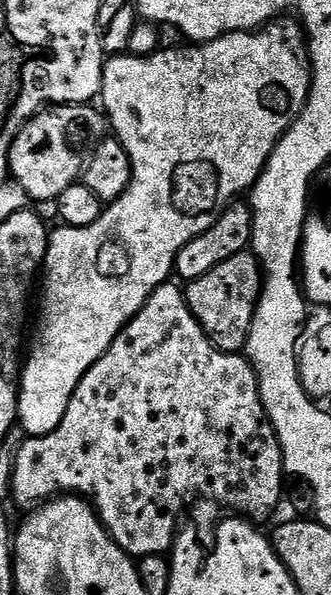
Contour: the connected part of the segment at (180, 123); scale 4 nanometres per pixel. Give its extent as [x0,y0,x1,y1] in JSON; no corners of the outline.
[18,19,312,437]

